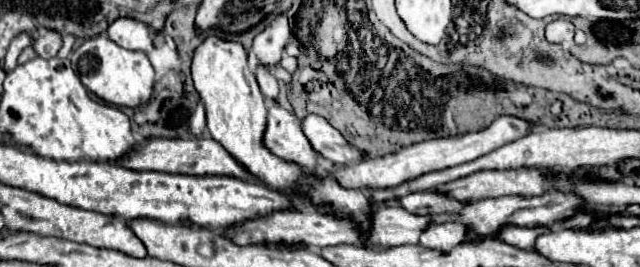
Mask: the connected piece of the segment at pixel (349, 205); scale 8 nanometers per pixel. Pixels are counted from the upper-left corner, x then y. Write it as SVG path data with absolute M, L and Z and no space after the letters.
M207 37L195 49L191 73L195 89L207 109L207 129L211 137L219 145L223 145L227 153L231 153L231 157L235 157L235 161L239 161L239 165L243 165L247 173L251 173L265 187L291 195L291 199L307 199L309 205L321 213L331 213L335 217L355 221L359 229L369 235L371 213L375 213L375 207L371 205L371 199L363 189L343 189L333 177L309 173L297 163L283 161L263 145L263 133L267 127L267 105L255 77L249 71L247 53L239 43L219 37Z

